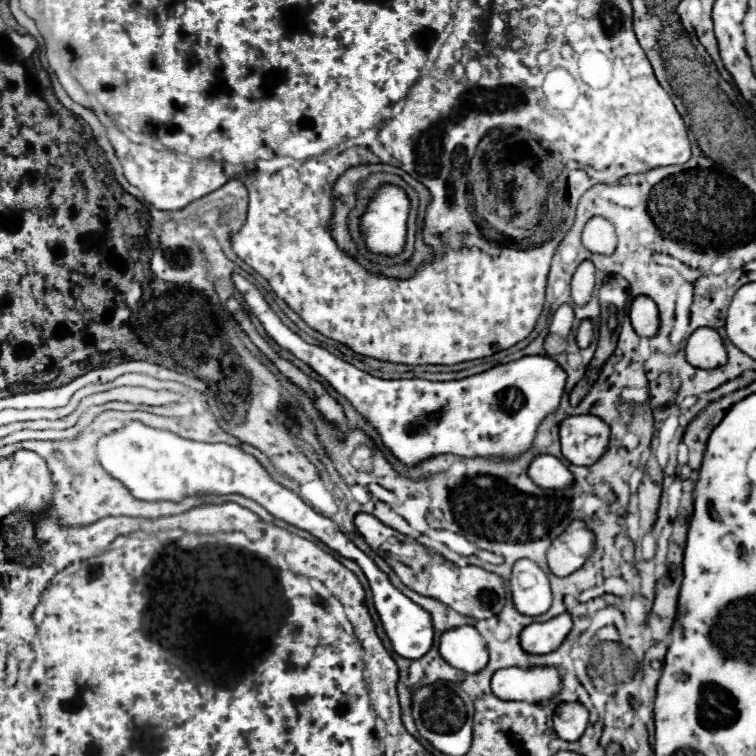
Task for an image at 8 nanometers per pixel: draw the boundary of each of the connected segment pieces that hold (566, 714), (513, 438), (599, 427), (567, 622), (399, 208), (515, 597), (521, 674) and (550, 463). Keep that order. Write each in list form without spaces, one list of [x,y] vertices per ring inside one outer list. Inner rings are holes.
[[[560,703],[554,713],[554,731],[566,741],[578,741],[588,725],[588,709],[582,703]]]
[[[238,273],[232,275],[232,281],[242,293],[246,305],[264,325],[266,333],[280,347],[308,363],[340,395],[344,395],[358,409],[358,413],[362,413],[362,417],[366,417],[378,429],[384,445],[406,465],[416,465],[440,453],[512,459],[530,449],[540,421],[548,413],[554,413],[560,405],[566,373],[554,359],[546,355],[522,357],[460,381],[384,381],[356,369],[340,357],[334,357],[324,347],[308,345],[278,319],[254,283]]]
[[[570,415],[560,423],[562,455],[572,465],[594,465],[608,449],[610,429],[594,415]]]
[[[562,613],[546,623],[530,623],[520,633],[520,645],[532,655],[552,653],[560,647],[568,631],[572,629],[572,619],[568,613]]]
[[[394,185],[378,189],[362,217],[366,247],[372,253],[396,255],[402,251],[406,243],[408,207],[410,201],[402,189]]]
[[[520,559],[514,563],[510,575],[510,589],[514,607],[522,615],[542,615],[552,603],[550,581],[546,573],[530,559]]]
[[[554,667],[498,669],[492,675],[492,693],[502,701],[548,701],[560,691]]]
[[[538,455],[528,467],[528,477],[542,489],[566,489],[572,483],[572,473],[554,455]]]

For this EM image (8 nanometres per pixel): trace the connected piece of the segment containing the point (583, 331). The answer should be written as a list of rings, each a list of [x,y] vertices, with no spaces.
[[[584,319],[578,327],[578,333],[576,333],[576,343],[580,349],[586,349],[592,341],[592,335],[594,335],[594,323],[590,319]]]

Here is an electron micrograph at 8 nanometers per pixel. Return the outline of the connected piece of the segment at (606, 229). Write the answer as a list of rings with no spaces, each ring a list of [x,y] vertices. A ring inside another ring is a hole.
[[[592,217],[582,231],[582,243],[592,253],[610,255],[616,249],[616,233],[612,223],[604,217]]]

